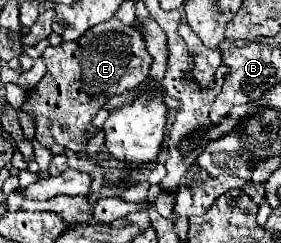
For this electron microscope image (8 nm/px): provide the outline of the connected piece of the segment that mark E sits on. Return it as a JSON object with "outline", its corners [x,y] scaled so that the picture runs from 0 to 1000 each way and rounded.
{"outline":[[[423,74],[317,115],[317,132],[267,173],[167,189],[153,239],[167,255],[167,305],[125,354],[110,412],[82,420],[75,453],[125,477],[125,568],[146,601],[181,609],[189,593],[217,593],[260,626],[295,626],[317,568],[352,543],[331,519],[331,477],[381,412],[488,362],[530,313],[544,255],[516,206],[502,132]]]}

